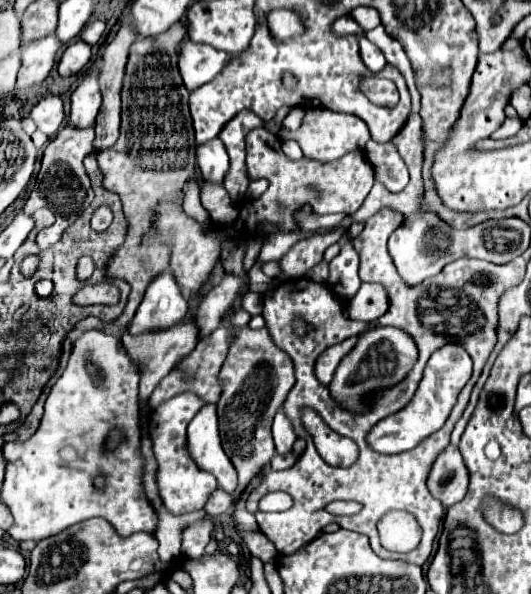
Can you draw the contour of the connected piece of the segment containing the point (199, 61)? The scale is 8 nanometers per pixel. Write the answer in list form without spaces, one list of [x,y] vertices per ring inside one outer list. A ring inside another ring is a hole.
[[[185,41],[179,51],[179,73],[189,91],[199,89],[209,83],[229,61],[225,51],[219,51],[209,45]]]

